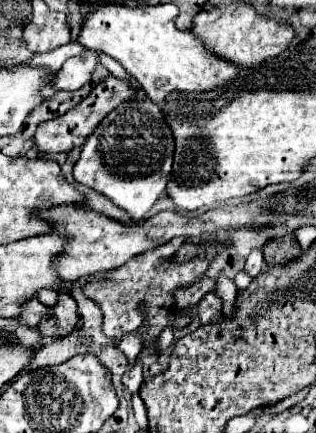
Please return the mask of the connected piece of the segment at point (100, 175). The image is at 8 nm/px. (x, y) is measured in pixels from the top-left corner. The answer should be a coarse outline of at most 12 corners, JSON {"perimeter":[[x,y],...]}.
{"perimeter":[[130,99],[86,139],[74,181],[144,219],[170,179],[174,137]]}

